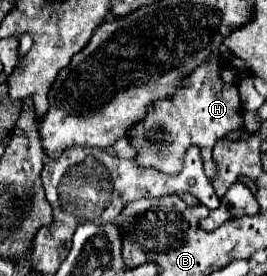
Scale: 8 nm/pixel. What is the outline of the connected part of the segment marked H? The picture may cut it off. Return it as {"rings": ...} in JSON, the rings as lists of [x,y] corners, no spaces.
{"rings":[[[209,56],[207,62],[203,62],[197,70],[193,70],[189,78],[185,78],[181,92],[173,94],[173,98],[161,98],[159,102],[149,106],[147,116],[141,122],[137,122],[127,132],[127,136],[133,142],[135,162],[139,166],[155,168],[169,176],[175,176],[183,170],[187,148],[199,146],[205,174],[213,178],[215,166],[211,152],[215,142],[241,126],[243,126],[243,106],[239,100],[235,74],[231,68],[229,70],[221,68],[219,58]]]}

